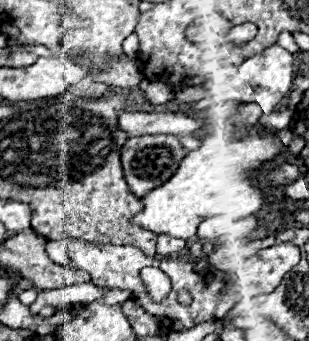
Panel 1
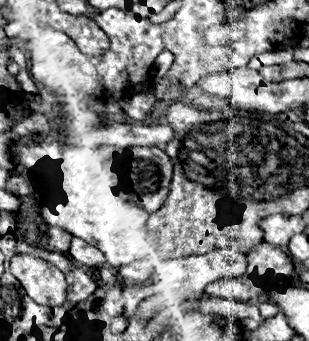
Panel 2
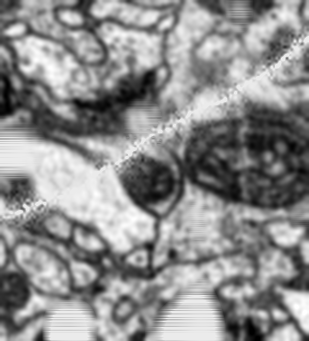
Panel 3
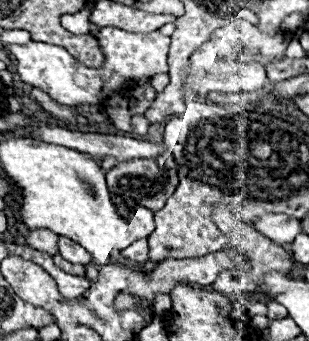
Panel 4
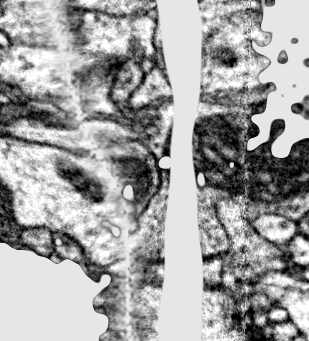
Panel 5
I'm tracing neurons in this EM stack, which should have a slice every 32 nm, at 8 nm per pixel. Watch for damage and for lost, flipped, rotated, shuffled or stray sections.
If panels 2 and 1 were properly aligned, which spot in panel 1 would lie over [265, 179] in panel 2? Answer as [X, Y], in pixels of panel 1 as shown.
[30, 166]

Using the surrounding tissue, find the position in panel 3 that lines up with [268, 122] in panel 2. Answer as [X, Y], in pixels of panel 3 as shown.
[279, 126]

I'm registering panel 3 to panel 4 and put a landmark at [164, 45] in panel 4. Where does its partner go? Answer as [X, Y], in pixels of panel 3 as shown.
[162, 40]

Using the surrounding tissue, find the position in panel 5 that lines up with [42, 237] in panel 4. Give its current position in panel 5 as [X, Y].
[40, 236]

